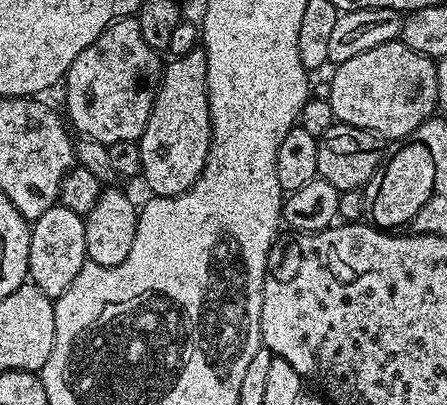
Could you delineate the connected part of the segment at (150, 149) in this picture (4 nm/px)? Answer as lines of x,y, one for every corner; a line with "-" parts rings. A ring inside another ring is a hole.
204,50
170,58
164,64
157,95
153,98
151,117
139,142
143,153
140,178
145,179
154,196
171,197
195,185
203,173
211,145
207,57

